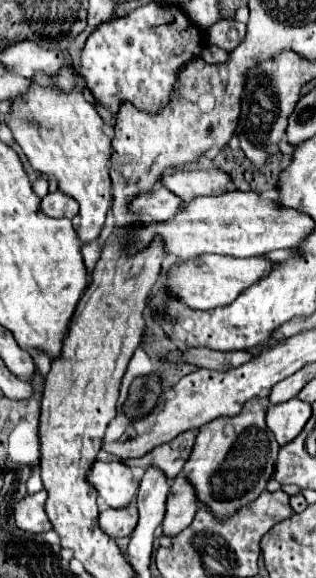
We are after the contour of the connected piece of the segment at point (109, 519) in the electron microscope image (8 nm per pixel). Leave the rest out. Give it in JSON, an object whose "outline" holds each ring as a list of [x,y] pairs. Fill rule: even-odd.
{"outline":[[[132,505],[124,509],[104,509],[100,513],[100,527],[112,539],[130,537],[136,527],[136,521],[138,521],[138,511]]]}

